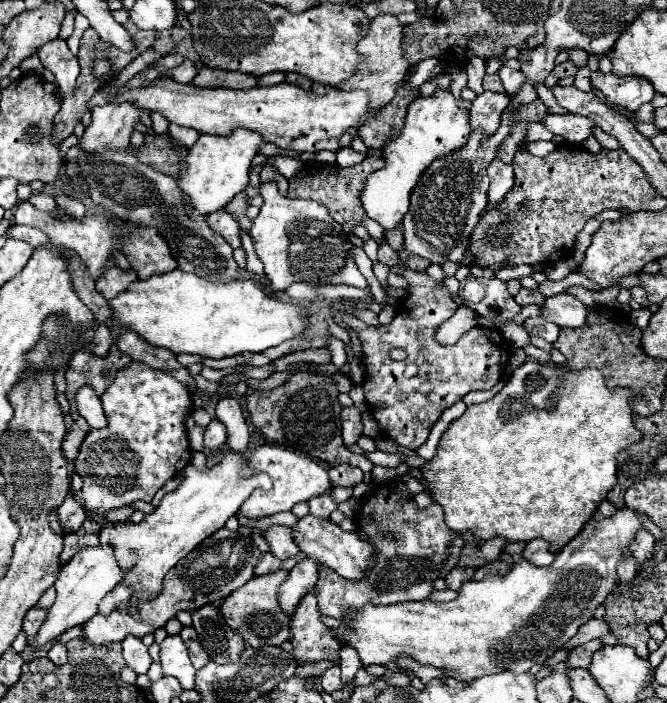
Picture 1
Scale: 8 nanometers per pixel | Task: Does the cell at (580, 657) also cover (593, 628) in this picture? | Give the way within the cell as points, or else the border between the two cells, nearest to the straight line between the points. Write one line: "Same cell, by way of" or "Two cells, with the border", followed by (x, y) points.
Two cells, with the border (570, 651), (576, 649), (578, 646), (581, 646), (582, 644), (587, 644), (592, 640), (600, 639)

